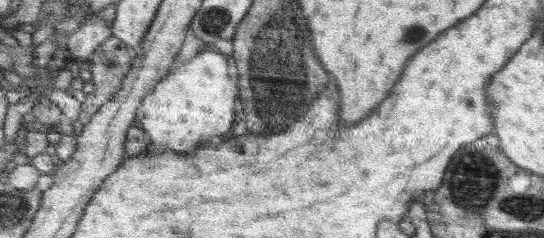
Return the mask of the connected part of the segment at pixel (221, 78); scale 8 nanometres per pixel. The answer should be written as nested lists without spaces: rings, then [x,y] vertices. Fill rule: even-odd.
[[[204,46],[190,61],[176,65],[141,102],[136,124],[150,137],[150,144],[186,153],[211,144],[234,126],[234,100],[239,90],[230,80],[228,60],[214,47]]]

